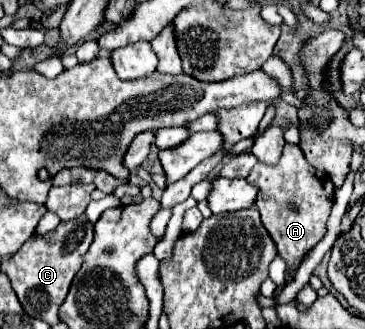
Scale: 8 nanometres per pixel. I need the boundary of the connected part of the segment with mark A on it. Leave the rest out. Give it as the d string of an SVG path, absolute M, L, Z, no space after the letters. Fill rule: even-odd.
M292 143L284 145L282 157L276 165L258 163L246 179L250 185L258 187L256 207L262 215L264 227L278 247L278 255L286 261L288 267L296 267L300 259L326 235L326 221L330 217L334 197L332 181L328 179L328 175L322 175L312 165L308 165L302 149ZM284 193L290 193L288 205L284 205ZM290 205L296 205L298 209L294 211L290 209Z

